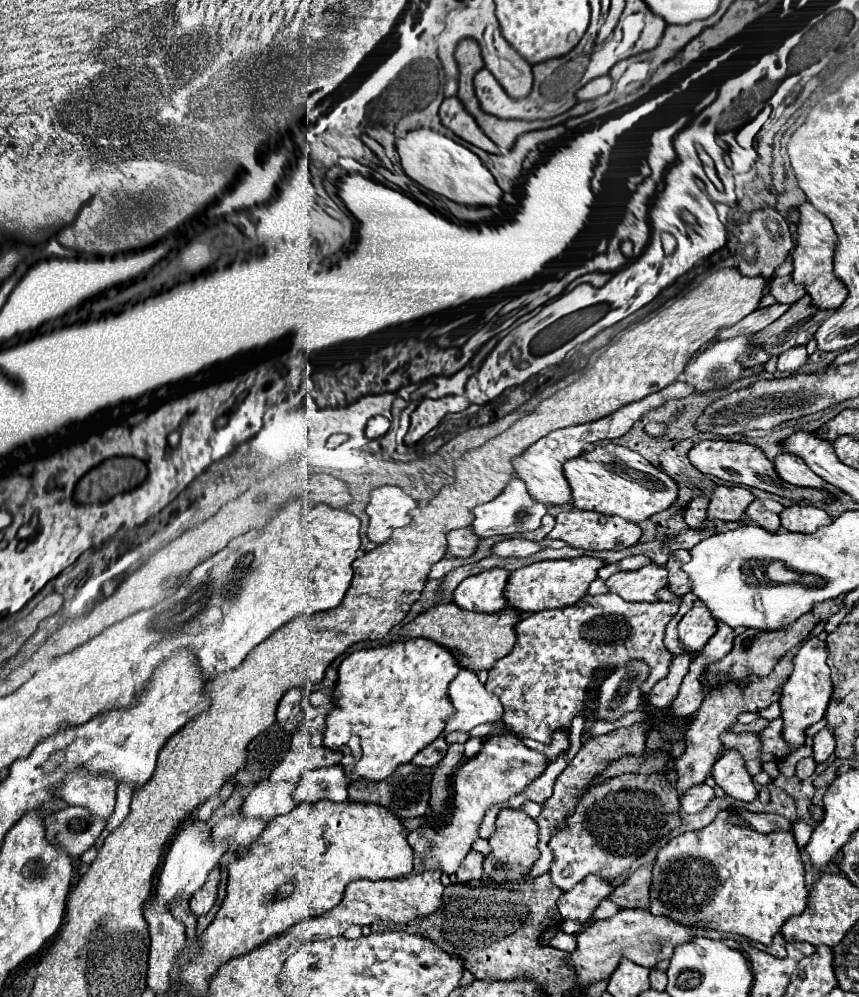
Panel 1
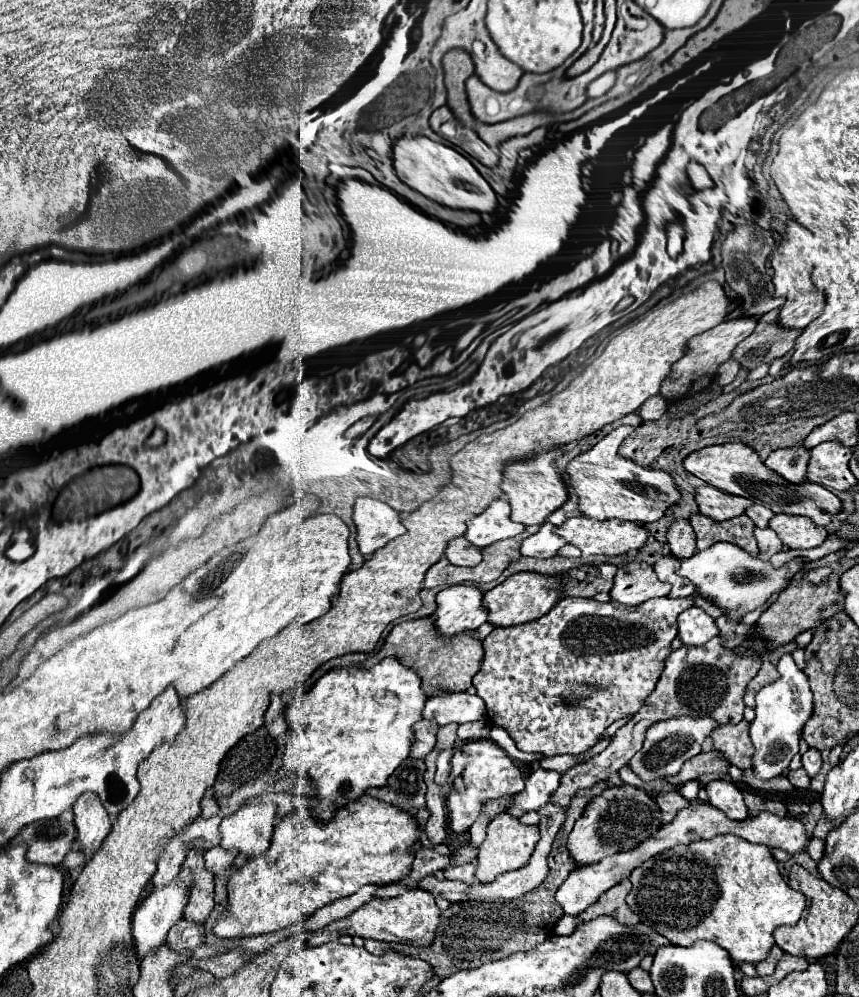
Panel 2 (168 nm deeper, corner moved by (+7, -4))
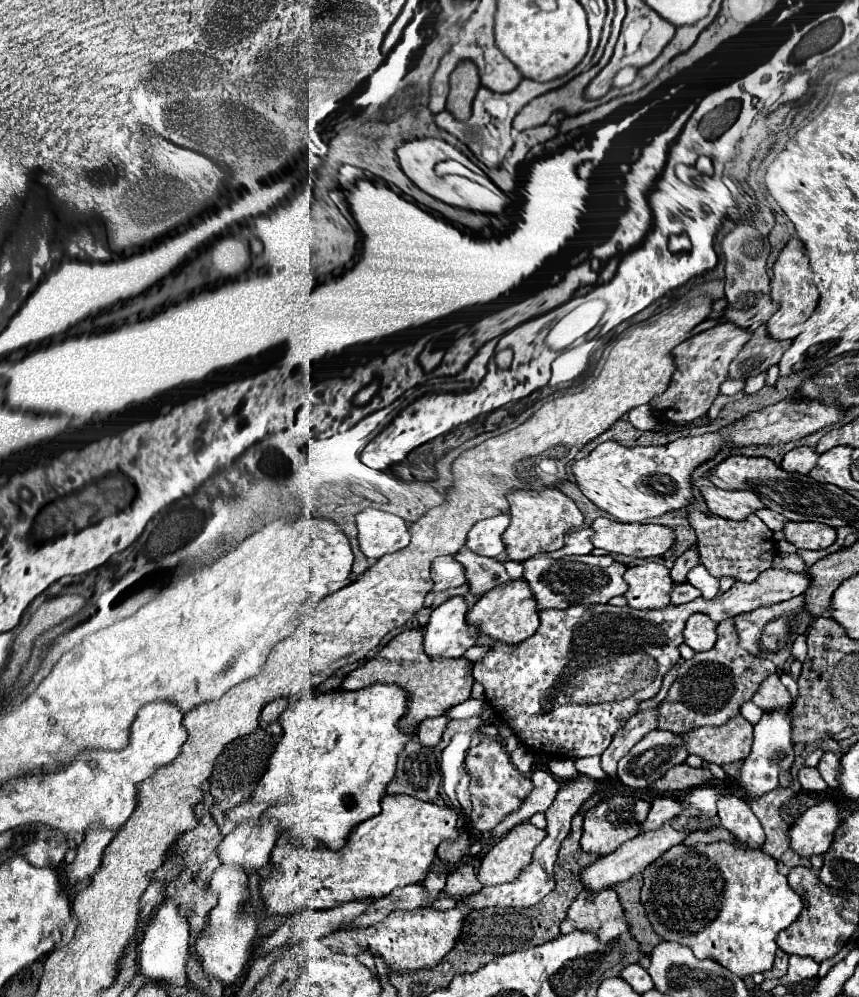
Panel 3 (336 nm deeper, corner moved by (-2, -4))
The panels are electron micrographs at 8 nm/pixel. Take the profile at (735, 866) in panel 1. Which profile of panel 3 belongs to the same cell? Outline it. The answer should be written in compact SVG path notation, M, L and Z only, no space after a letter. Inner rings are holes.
M730 842L698 844L694 848L678 844L670 848L644 870L640 900L654 932L660 938L684 944L696 958L710 958L740 978L772 968L778 950L778 932L790 926L804 908L802 898L788 886L786 876L778 872L774 858L762 850L744 850Z

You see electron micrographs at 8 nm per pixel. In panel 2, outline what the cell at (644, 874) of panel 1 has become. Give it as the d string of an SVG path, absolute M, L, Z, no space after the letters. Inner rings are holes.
M625 878L621 880L621 884L617 884L615 888L609 888L595 904L591 904L583 914L579 914L581 920L593 920L597 916L613 916L619 922L627 924L627 926L637 926L639 924L639 916L627 906L625 898L631 890L631 880Z

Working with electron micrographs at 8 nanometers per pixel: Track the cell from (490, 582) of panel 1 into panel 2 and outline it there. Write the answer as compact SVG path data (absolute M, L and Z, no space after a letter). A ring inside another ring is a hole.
M455 584L437 594L437 610L433 614L437 630L443 636L477 630L487 622L487 608L483 608L483 592L471 584Z

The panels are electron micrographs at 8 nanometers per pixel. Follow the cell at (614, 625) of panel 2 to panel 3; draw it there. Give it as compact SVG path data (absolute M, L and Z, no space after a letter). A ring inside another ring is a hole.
M768 568L758 580L746 584L736 582L728 592L704 600L696 598L682 606L668 606L664 610L634 610L630 606L616 608L610 604L598 606L570 606L568 610L542 610L540 626L536 634L518 646L498 644L486 652L482 662L474 664L472 676L484 686L486 702L492 710L514 730L532 750L550 752L556 756L584 758L600 756L614 734L624 728L626 720L638 712L642 700L650 700L658 694L664 674L678 662L678 646L684 642L682 630L688 616L702 612L714 622L734 618L754 608L770 606L776 602L800 596L810 586L812 576L806 570L792 572L782 568ZM642 650L658 662L656 680L644 690L632 694L626 700L610 704L570 704L566 688L580 670L588 670L598 664L606 664L620 654Z

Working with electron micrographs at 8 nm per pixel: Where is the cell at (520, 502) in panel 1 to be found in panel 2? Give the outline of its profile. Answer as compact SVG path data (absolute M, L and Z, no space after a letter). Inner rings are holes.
M495 498L485 512L477 514L477 518L471 518L467 522L467 532L465 538L475 546L475 548L485 548L497 540L505 540L511 536L517 536L525 532L527 528L523 524L517 524L511 520L511 508L509 500L505 498Z

